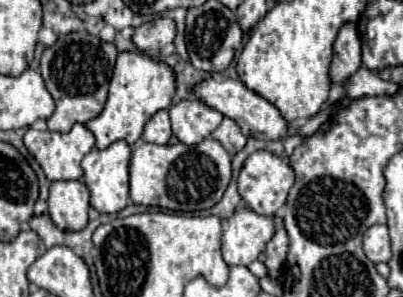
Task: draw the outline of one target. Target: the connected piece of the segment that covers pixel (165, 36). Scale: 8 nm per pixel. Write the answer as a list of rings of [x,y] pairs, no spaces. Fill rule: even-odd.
[[[157,17],[135,29],[133,43],[139,51],[161,51],[167,43],[173,43],[175,33],[177,27],[173,19]]]

